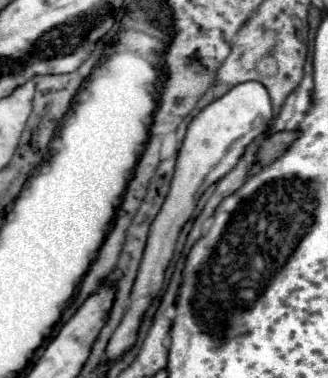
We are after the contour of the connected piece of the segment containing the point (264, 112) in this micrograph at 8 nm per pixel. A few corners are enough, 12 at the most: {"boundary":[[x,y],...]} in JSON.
{"boundary":[[258,81],[190,121],[170,193],[150,227],[132,307],[106,357],[134,345],[200,195],[268,129]]}

